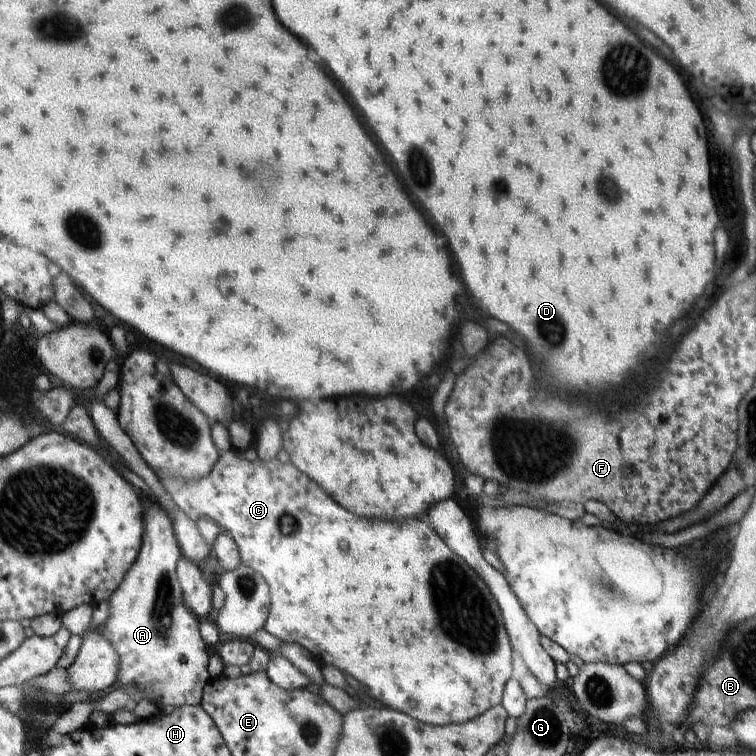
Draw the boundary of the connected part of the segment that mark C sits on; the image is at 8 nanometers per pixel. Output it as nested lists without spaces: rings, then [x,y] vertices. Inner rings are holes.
[[[230,449],[228,452],[220,452],[218,462],[214,464],[212,472],[200,480],[180,480],[180,478],[170,478],[170,476],[158,476],[162,482],[164,490],[172,497],[177,507],[182,512],[187,513],[193,521],[200,517],[208,517],[218,522],[222,528],[236,542],[240,552],[242,563],[250,568],[254,568],[258,574],[264,576],[271,595],[271,605],[269,606],[268,618],[264,625],[264,630],[284,640],[294,644],[299,644],[306,648],[318,664],[332,664],[344,674],[350,674],[356,678],[360,684],[372,690],[374,698],[384,702],[392,710],[400,710],[424,724],[448,725],[463,723],[480,716],[489,708],[498,706],[502,702],[504,687],[512,676],[512,644],[502,612],[494,600],[494,596],[488,592],[484,580],[472,572],[472,568],[456,556],[446,543],[438,536],[433,529],[429,528],[422,520],[414,518],[408,522],[386,522],[386,520],[368,520],[368,524],[362,524],[360,518],[352,516],[346,512],[342,506],[338,506],[314,480],[302,474],[294,464],[282,464],[276,457],[274,460],[246,460],[242,458],[242,452]]]

